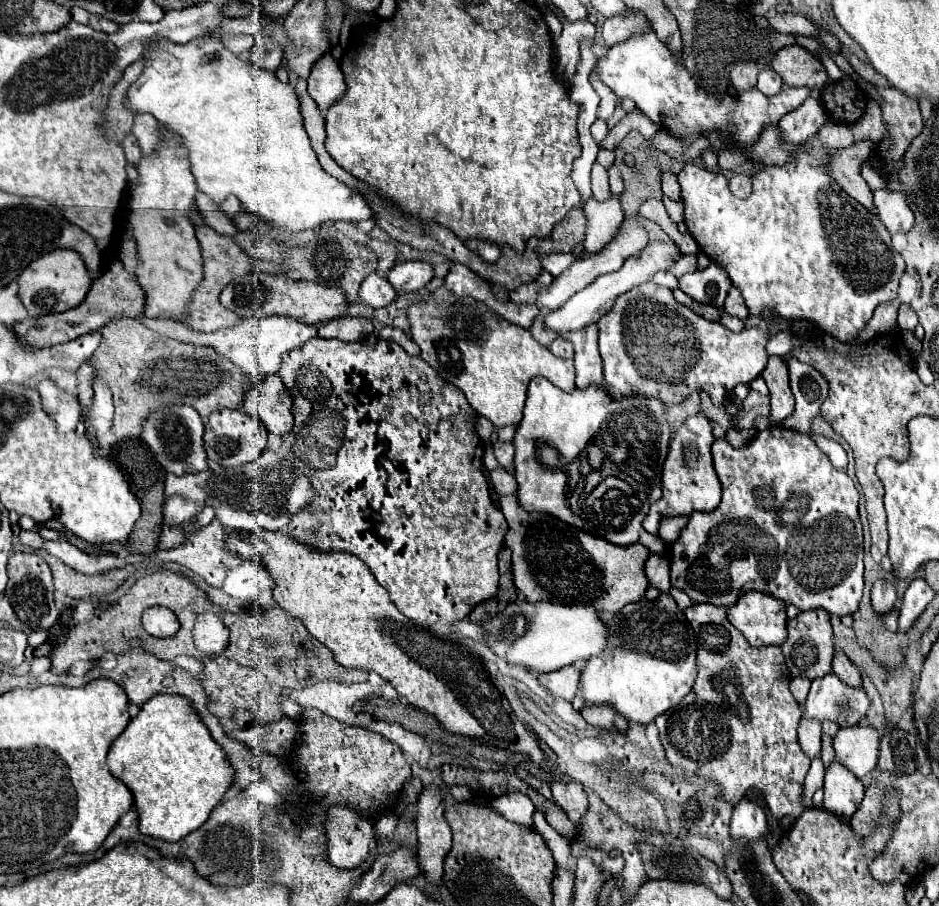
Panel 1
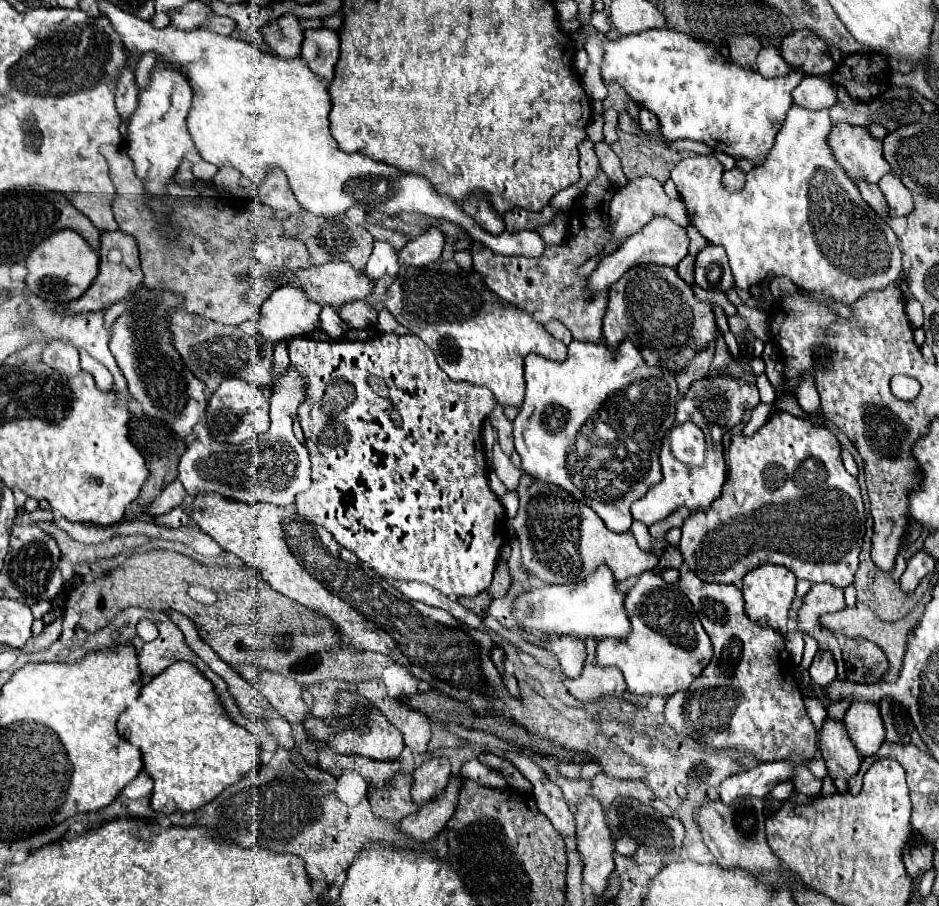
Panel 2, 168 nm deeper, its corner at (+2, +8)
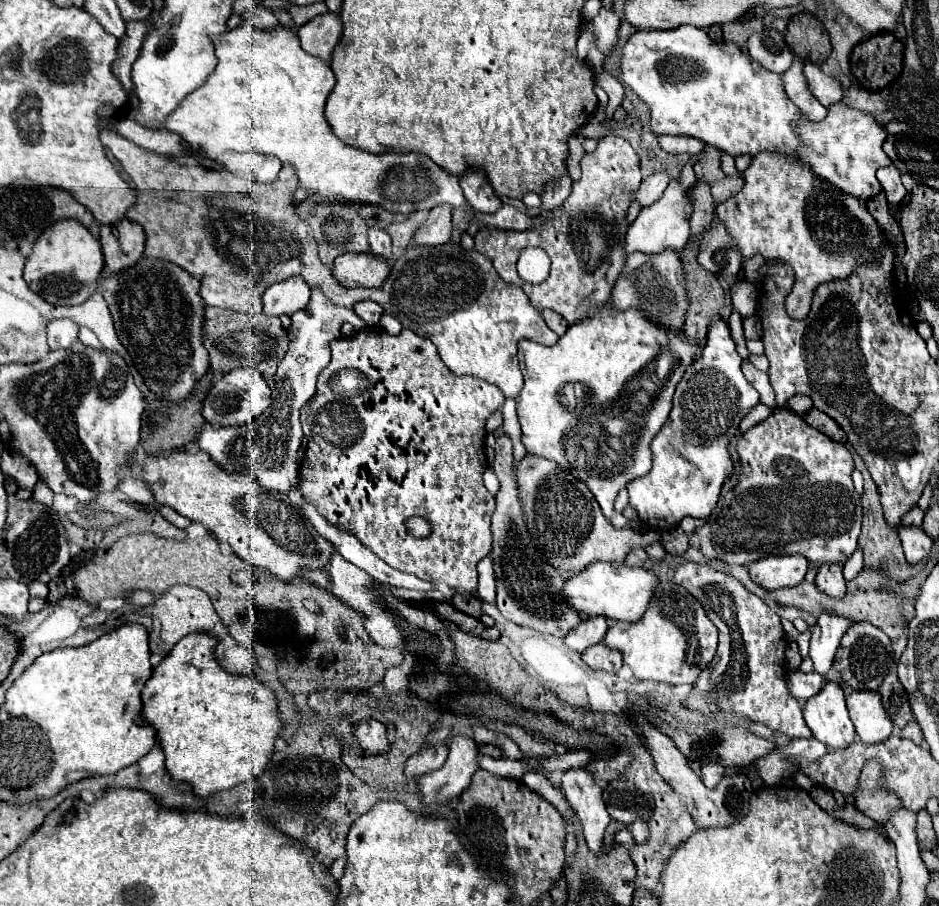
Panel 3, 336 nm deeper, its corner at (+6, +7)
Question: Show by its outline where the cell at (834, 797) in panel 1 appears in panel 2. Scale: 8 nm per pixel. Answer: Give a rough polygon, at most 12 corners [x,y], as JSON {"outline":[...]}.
{"outline":[[825,719],[819,751],[837,791],[861,759],[843,723]]}

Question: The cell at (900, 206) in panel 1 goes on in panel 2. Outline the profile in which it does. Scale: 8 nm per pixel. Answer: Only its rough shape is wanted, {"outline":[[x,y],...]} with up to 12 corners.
{"outline":[[893,173],[879,187],[889,205],[889,217],[913,211],[909,189]]}

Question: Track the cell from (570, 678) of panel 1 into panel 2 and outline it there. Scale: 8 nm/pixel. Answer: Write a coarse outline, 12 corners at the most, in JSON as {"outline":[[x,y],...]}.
{"outline":[[575,637],[541,641],[565,677],[581,675],[585,643]]}

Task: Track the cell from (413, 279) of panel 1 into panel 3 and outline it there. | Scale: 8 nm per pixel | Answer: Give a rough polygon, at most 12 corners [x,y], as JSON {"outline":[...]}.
{"outline":[[449,204],[435,206],[413,236],[415,244],[451,240]]}

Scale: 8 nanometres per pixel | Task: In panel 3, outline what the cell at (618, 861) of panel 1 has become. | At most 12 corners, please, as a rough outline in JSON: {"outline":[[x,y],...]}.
{"outline":[[635,820],[629,826],[637,844],[649,838],[647,822]]}

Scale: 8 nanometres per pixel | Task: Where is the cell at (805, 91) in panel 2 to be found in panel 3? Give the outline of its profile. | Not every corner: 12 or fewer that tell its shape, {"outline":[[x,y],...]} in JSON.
{"outline":[[805,64],[811,94],[831,106],[843,98],[841,82],[819,64]]}

